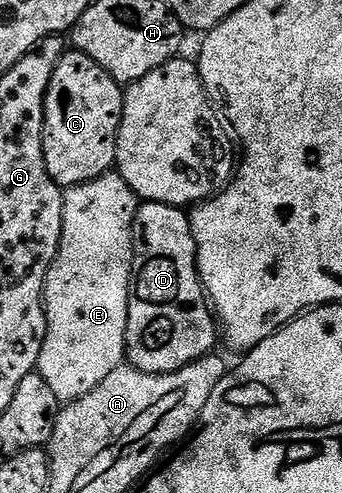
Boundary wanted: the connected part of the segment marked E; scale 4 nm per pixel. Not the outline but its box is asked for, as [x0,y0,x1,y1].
[37,171,141,403]

